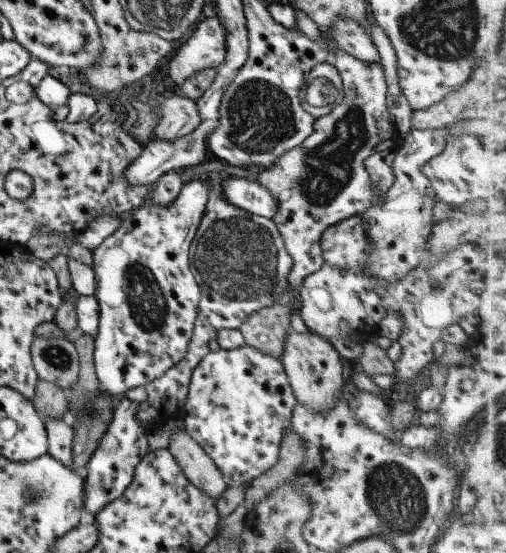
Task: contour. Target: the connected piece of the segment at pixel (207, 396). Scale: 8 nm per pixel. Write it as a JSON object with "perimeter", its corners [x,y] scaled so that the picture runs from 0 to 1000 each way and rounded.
{"perimeter":[[[478,622],[466,631],[411,637],[375,676],[360,731],[366,781],[405,816],[439,859],[443,875],[470,879],[498,872],[545,841],[559,779],[575,772],[575,743],[587,731],[555,651]]]}

